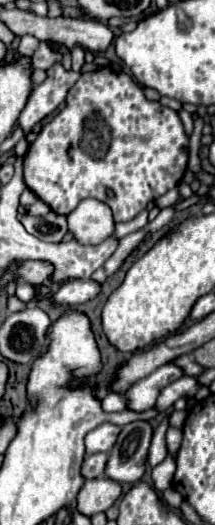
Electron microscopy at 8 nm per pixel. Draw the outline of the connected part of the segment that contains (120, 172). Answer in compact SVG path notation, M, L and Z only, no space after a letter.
M99 68L95 72L81 74L75 86L67 94L67 106L49 120L39 132L37 140L25 154L25 184L57 214L69 214L85 198L95 198L113 210L113 220L129 222L147 204L167 190L175 188L185 170L189 156L189 138L175 110L147 100L141 86L125 72L111 68Z

